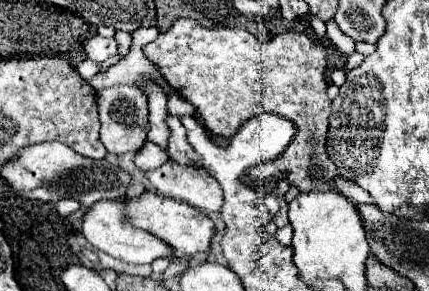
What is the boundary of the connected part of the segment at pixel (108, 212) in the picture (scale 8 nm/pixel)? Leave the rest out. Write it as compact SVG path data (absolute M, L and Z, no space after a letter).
M102 200L94 206L90 206L86 210L86 214L82 216L82 234L92 246L96 246L98 250L102 250L114 258L120 258L124 262L150 264L154 258L160 258L160 256L172 258L172 250L168 244L164 244L150 232L134 228L126 218L120 216L120 200Z

